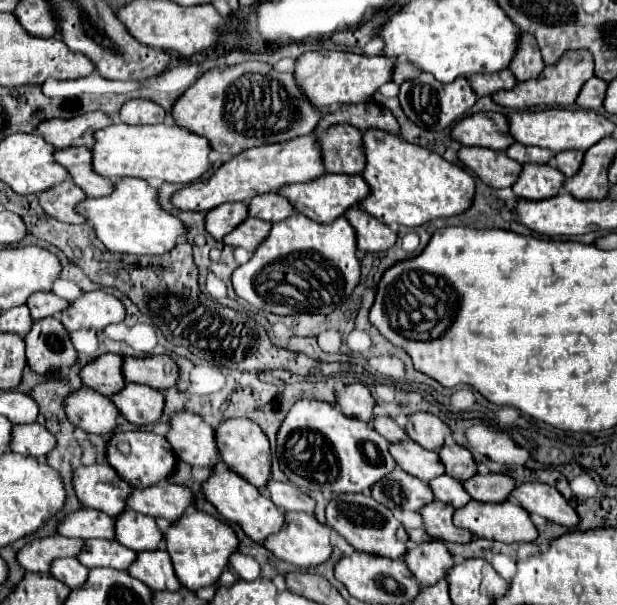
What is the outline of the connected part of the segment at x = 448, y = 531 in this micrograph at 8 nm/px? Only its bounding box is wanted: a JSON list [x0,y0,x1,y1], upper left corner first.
[420,500,472,544]

